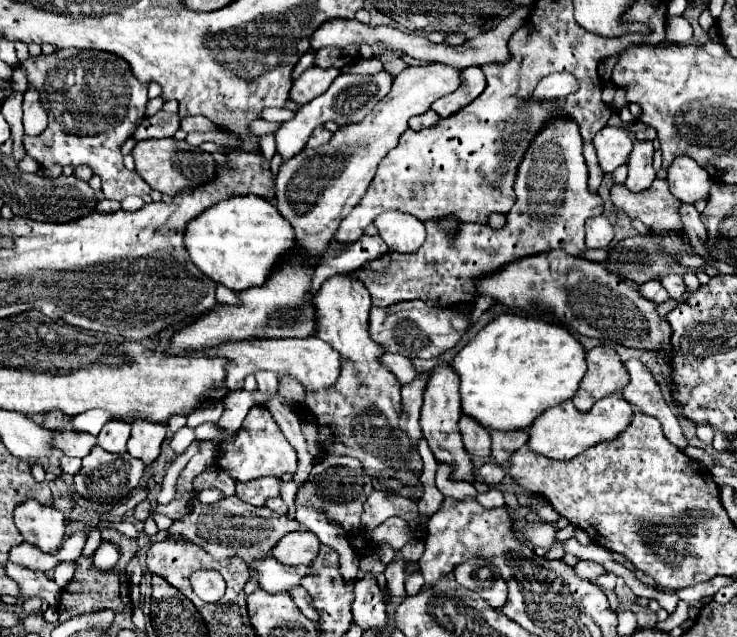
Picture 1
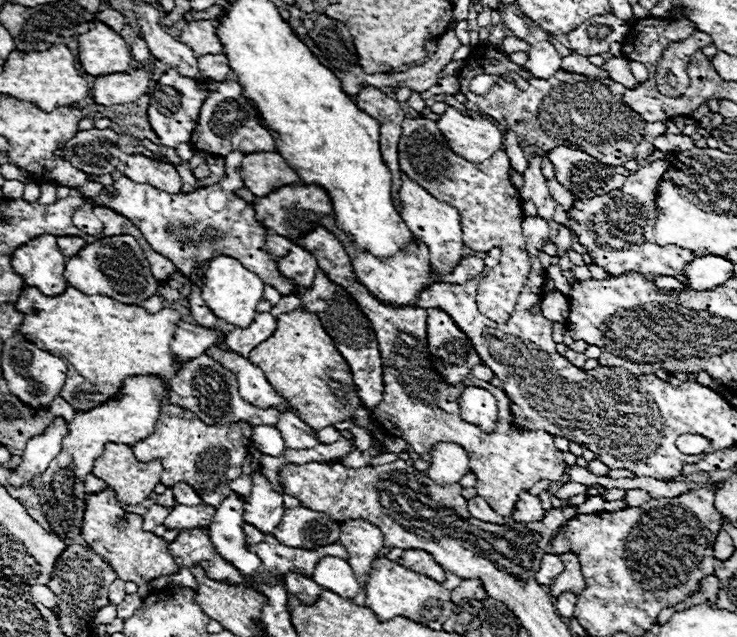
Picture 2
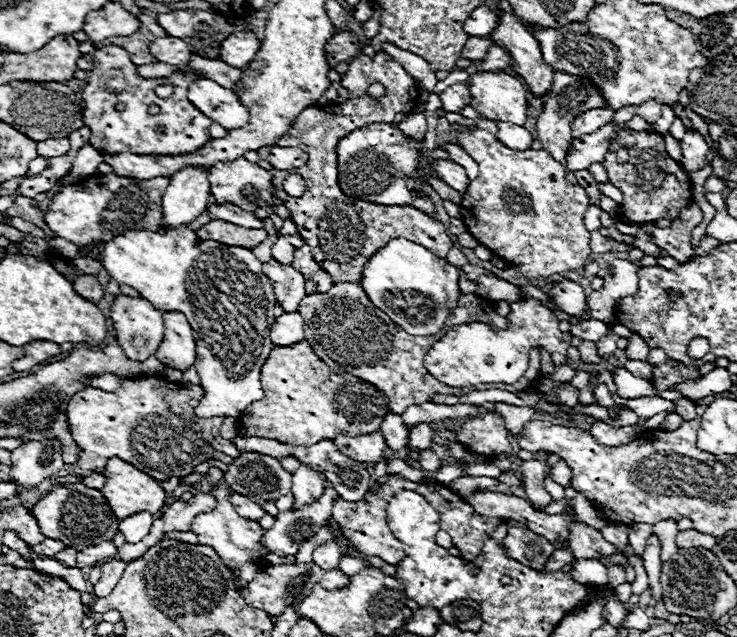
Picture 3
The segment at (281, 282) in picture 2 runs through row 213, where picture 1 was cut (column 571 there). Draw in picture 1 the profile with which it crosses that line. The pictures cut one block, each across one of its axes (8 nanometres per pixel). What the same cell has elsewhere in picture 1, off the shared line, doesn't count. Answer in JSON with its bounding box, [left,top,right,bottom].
[352,74,604,306]

